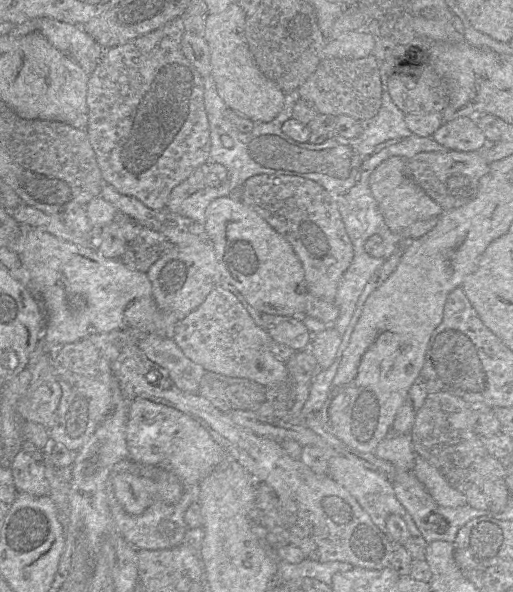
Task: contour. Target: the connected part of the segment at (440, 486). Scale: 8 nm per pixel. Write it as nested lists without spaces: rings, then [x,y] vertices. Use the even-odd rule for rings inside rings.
[[[422,457],[415,458],[412,473],[438,505],[455,508],[467,504],[466,497],[453,488],[438,469]]]

